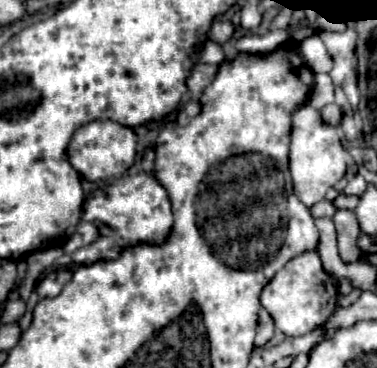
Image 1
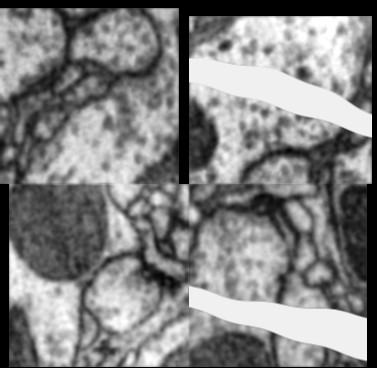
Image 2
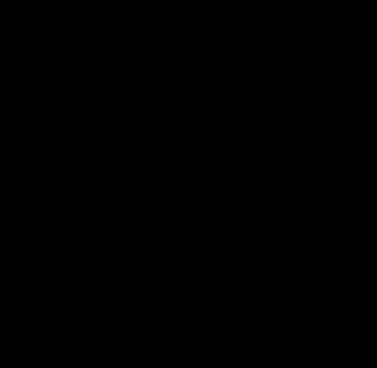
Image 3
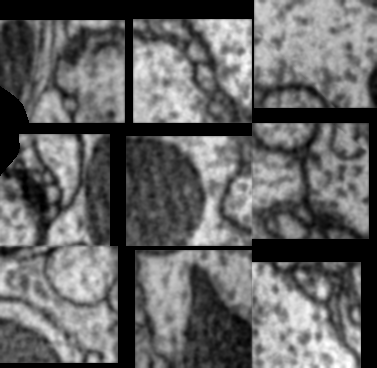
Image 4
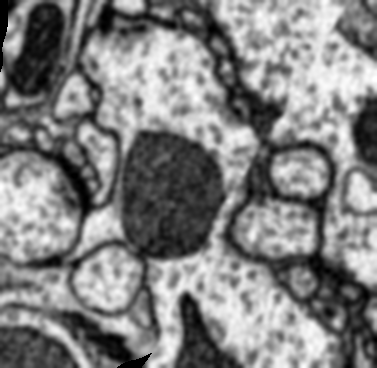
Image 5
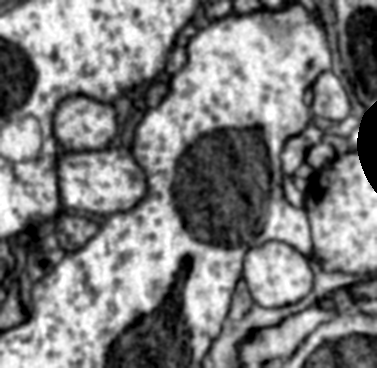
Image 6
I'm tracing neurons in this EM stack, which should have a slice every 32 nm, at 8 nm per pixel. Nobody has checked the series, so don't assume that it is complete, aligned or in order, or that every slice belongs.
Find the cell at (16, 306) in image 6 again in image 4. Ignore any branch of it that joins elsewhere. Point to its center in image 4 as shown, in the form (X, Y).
(353, 337)

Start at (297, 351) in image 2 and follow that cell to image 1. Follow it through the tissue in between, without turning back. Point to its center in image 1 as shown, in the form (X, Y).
(317, 160)

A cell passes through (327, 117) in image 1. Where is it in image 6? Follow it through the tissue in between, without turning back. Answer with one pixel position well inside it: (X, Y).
(330, 101)

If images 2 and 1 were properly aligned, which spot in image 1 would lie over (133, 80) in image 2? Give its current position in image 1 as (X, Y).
(144, 246)

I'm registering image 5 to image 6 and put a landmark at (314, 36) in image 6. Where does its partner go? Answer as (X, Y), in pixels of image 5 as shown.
(93, 36)

